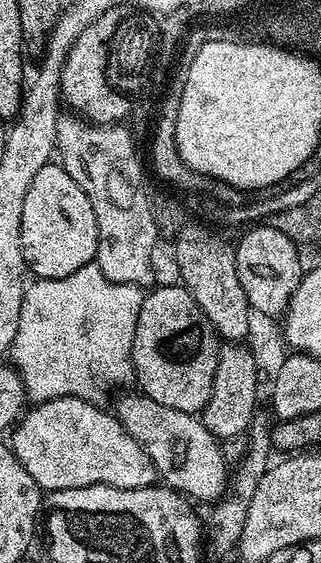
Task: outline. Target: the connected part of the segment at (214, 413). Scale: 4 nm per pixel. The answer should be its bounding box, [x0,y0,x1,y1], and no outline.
[200,343,260,439]

